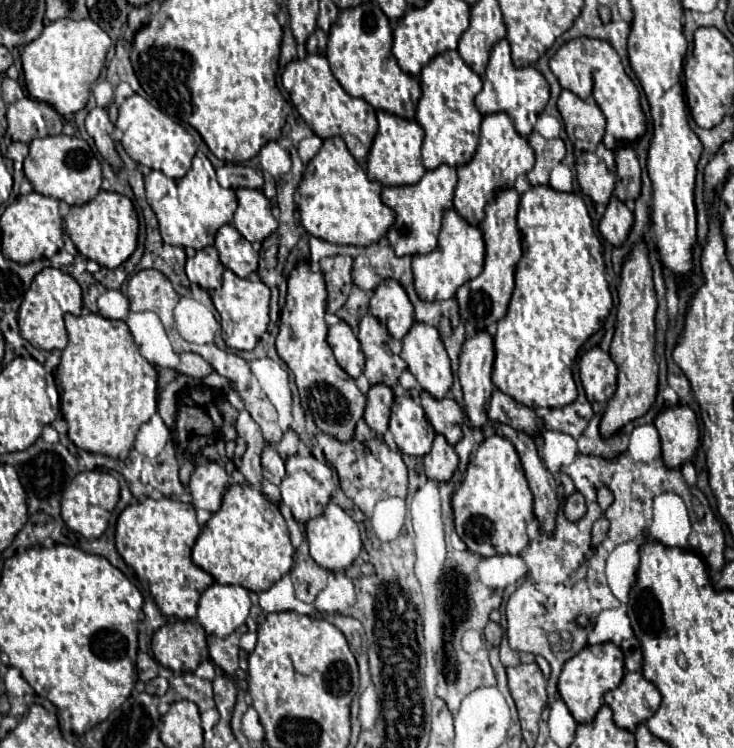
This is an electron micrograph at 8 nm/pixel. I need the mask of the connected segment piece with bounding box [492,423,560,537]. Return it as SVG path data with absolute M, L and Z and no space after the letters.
M492 423L492 425L496 429L500 429L504 433L504 437L508 437L512 441L512 445L516 447L520 461L524 465L528 485L534 493L534 515L540 521L540 531L546 533L548 537L552 537L556 513L560 509L560 499L556 495L556 481L554 481L552 473L542 465L536 445L526 433L514 431L508 425L498 425L498 423Z

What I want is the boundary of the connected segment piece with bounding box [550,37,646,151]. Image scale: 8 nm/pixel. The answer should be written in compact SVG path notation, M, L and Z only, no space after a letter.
M574 39L568 41L564 47L556 51L556 55L550 59L550 69L560 81L562 89L572 91L580 99L588 101L590 95L594 97L596 105L606 117L606 135L604 145L614 151L618 145L630 145L636 139L644 137L646 133L646 115L642 111L640 103L640 91L634 85L634 81L626 75L622 61L614 47L608 41L600 39Z

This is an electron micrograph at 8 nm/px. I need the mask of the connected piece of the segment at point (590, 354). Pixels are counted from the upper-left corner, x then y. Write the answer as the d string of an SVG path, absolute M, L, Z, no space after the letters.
M600 347L586 351L580 359L580 381L590 403L606 403L616 393L618 369L608 353Z

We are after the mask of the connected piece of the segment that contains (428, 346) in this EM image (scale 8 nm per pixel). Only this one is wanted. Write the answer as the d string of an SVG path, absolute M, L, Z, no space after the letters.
M414 323L402 339L400 357L408 363L410 373L424 391L438 399L448 395L452 387L452 371L438 329L432 325Z

